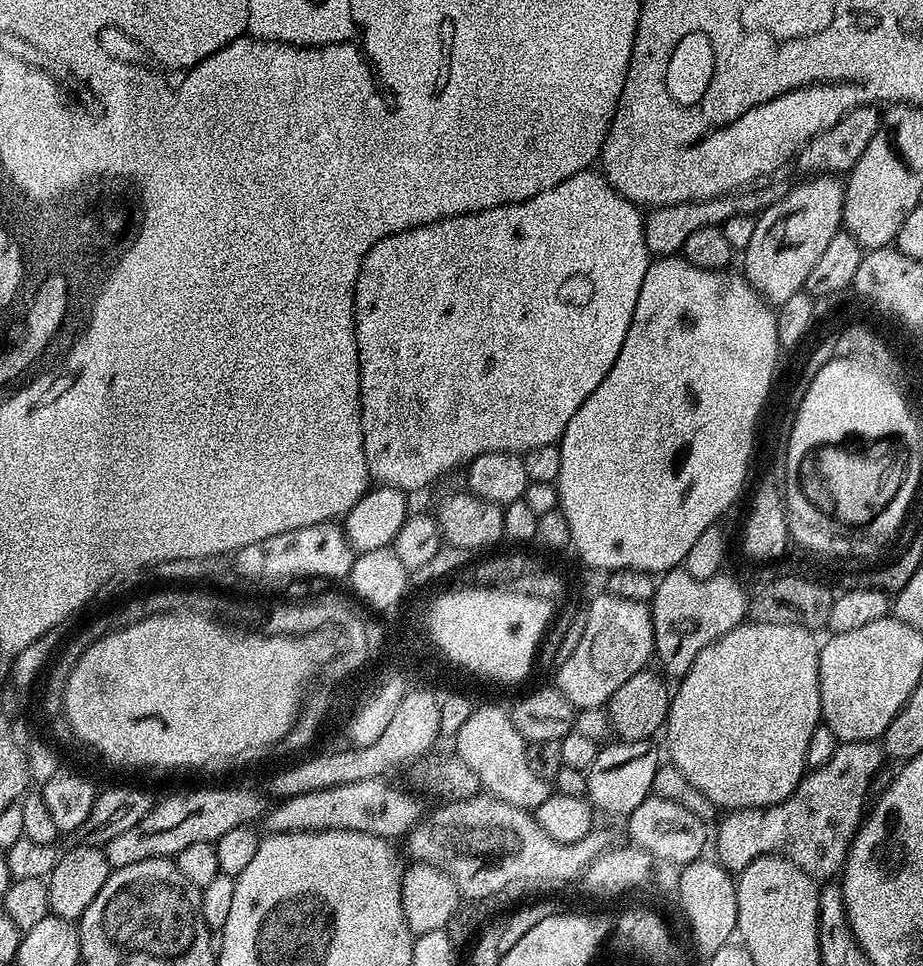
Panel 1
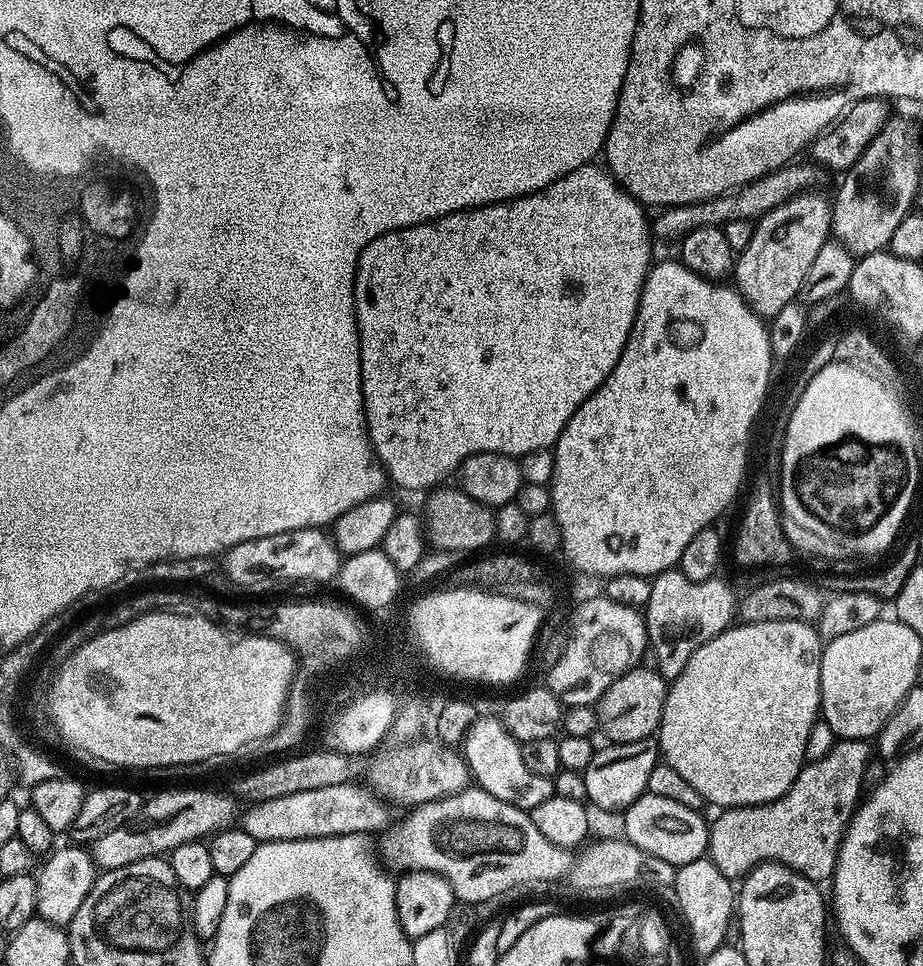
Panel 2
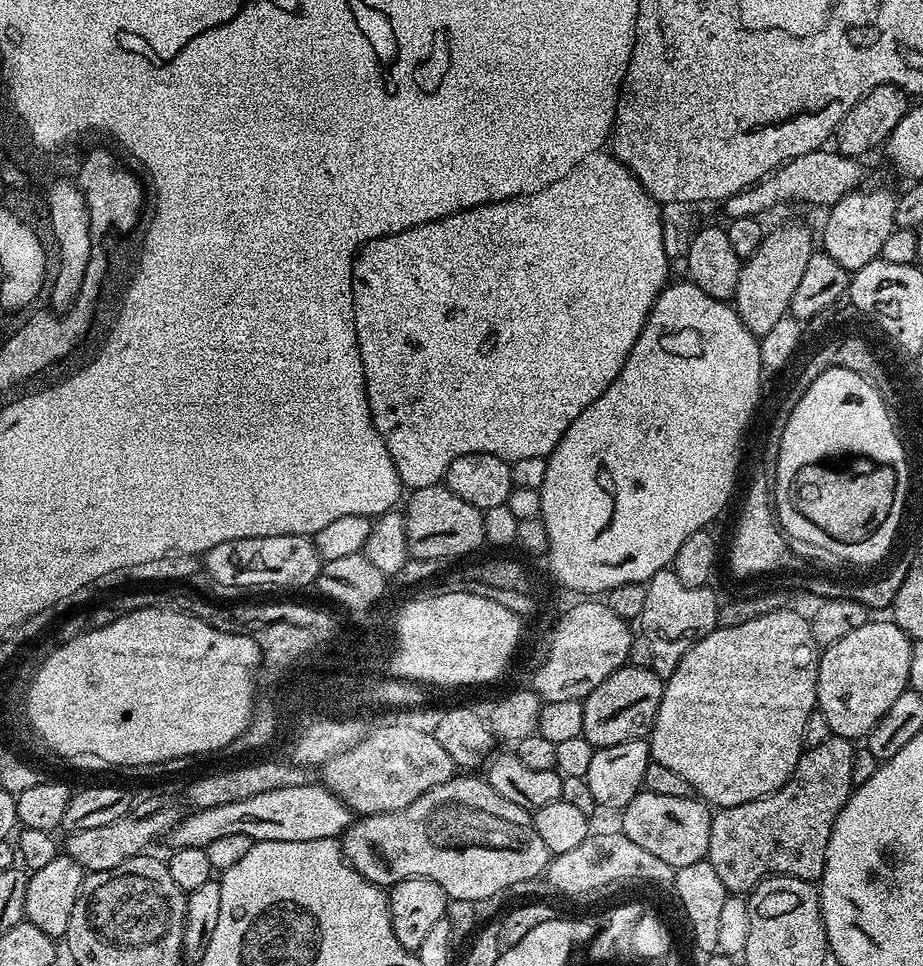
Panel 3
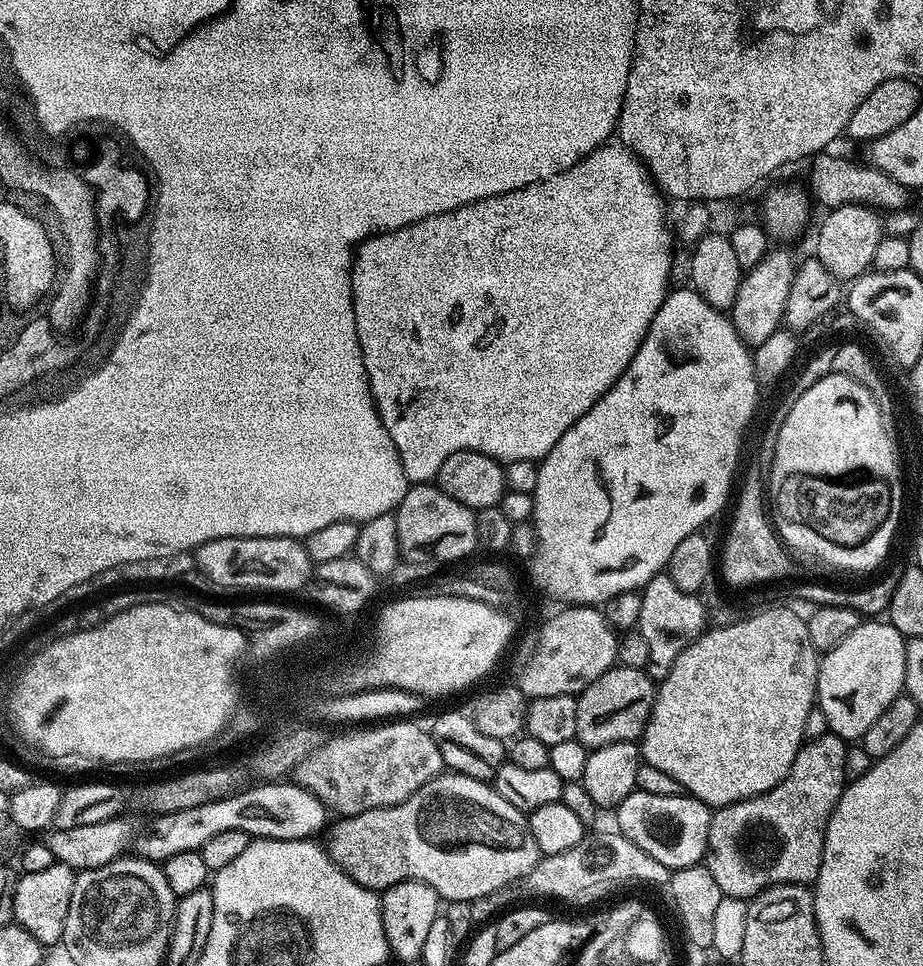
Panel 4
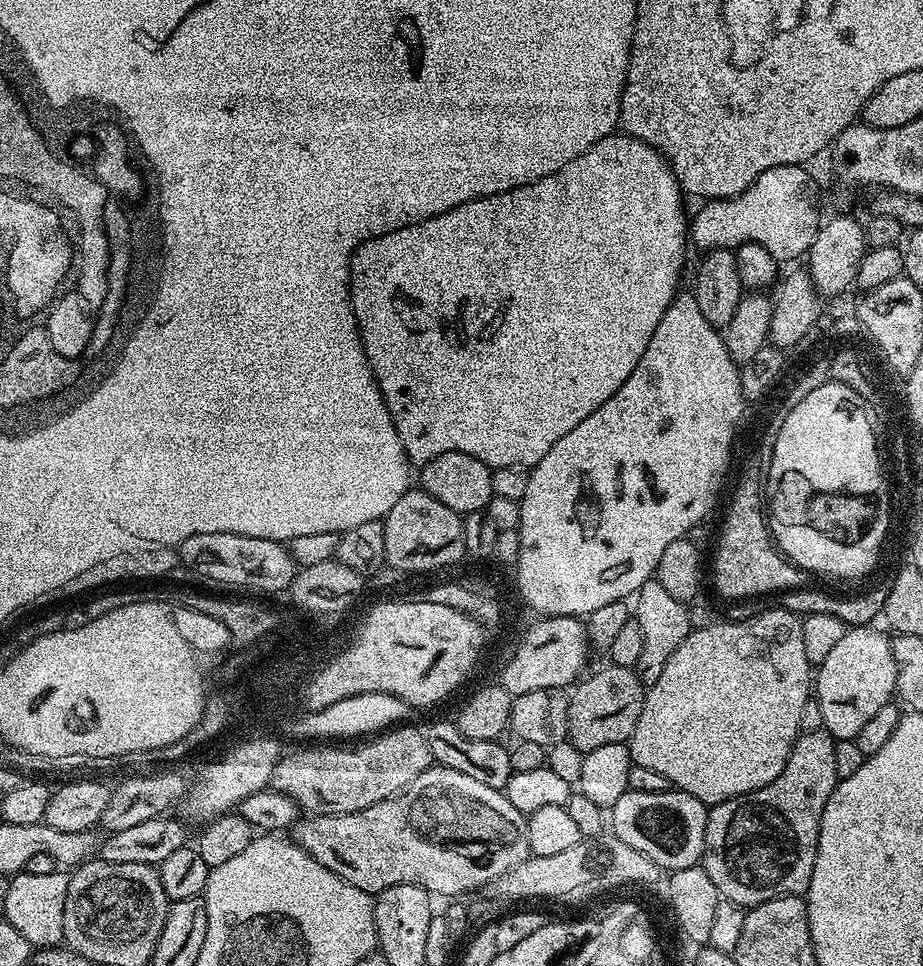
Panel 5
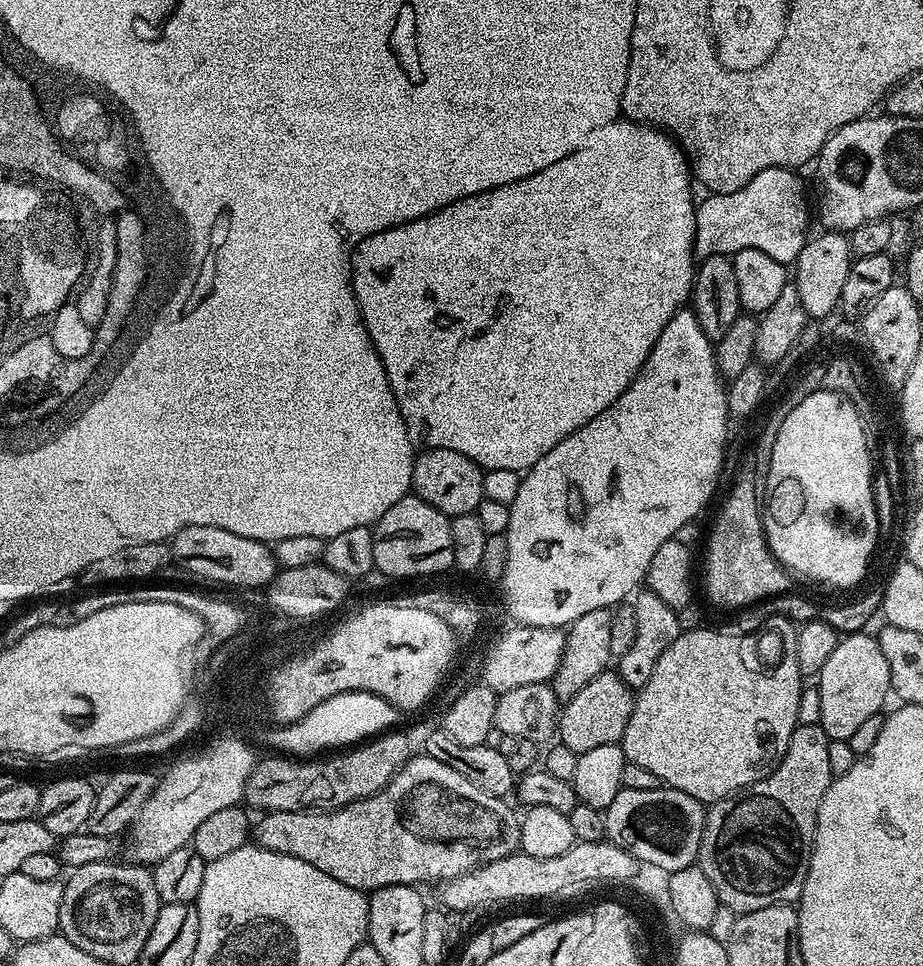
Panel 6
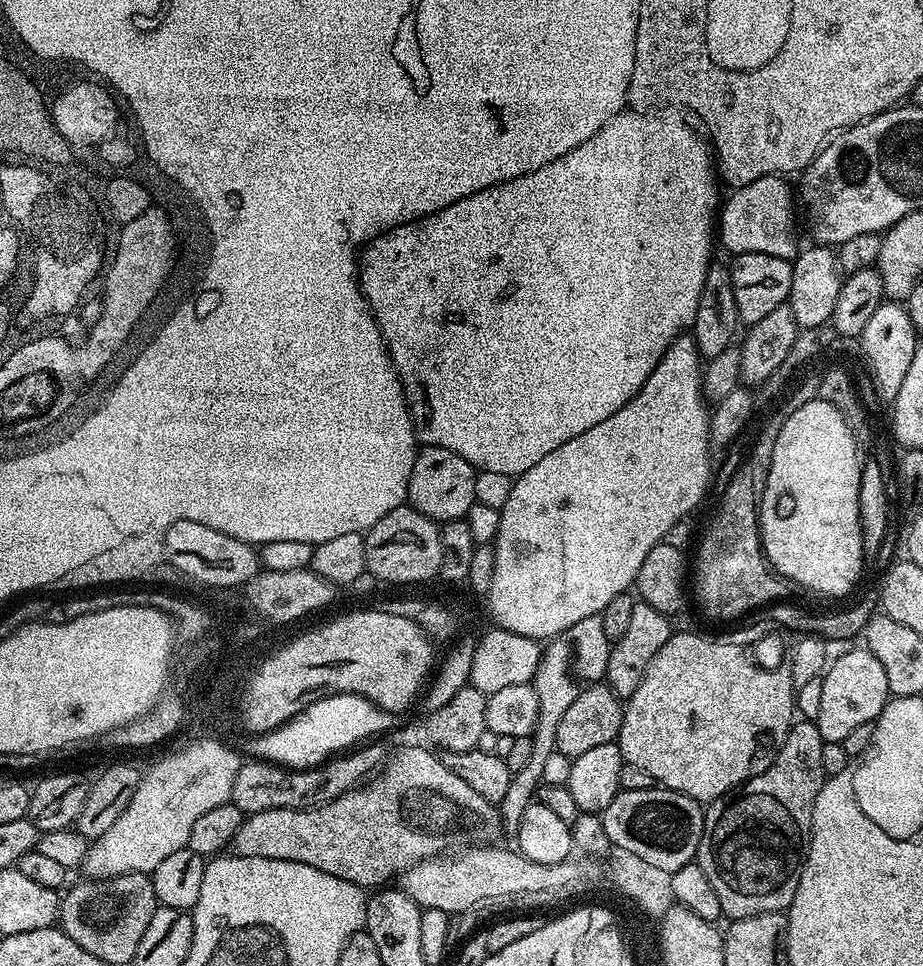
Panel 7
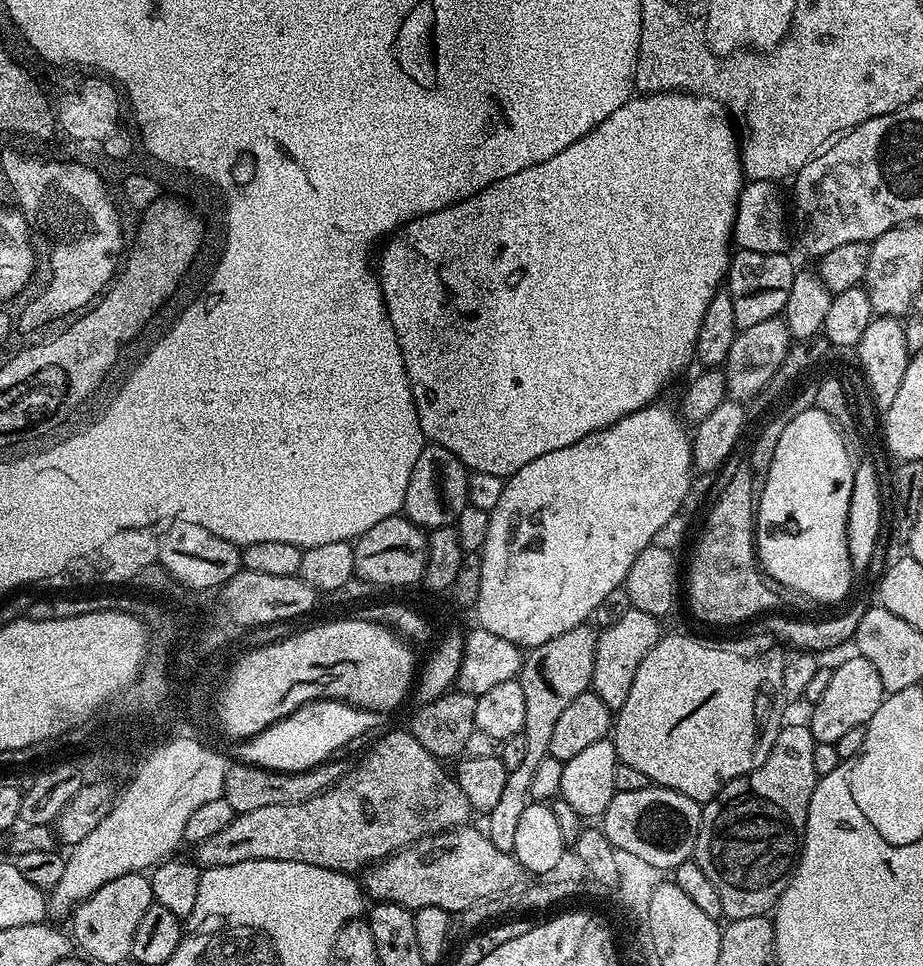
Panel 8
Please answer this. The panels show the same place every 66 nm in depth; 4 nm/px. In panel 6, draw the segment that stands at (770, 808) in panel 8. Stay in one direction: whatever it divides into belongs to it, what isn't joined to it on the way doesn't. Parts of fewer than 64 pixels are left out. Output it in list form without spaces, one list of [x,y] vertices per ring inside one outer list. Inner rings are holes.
[[[820,723],[800,724],[786,754],[769,776],[707,809],[698,863],[706,870],[721,905],[732,914],[799,901],[808,873],[818,806],[822,806],[822,798],[834,779],[826,750],[828,742]]]

